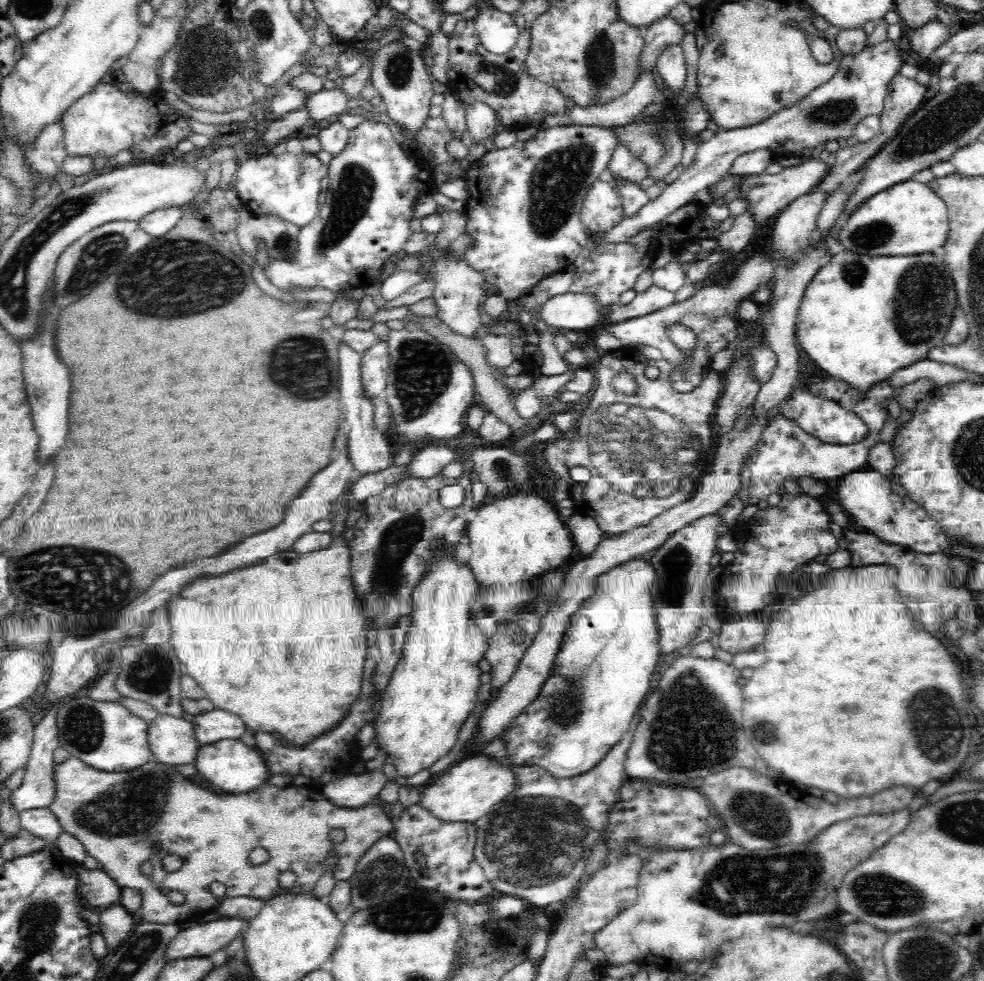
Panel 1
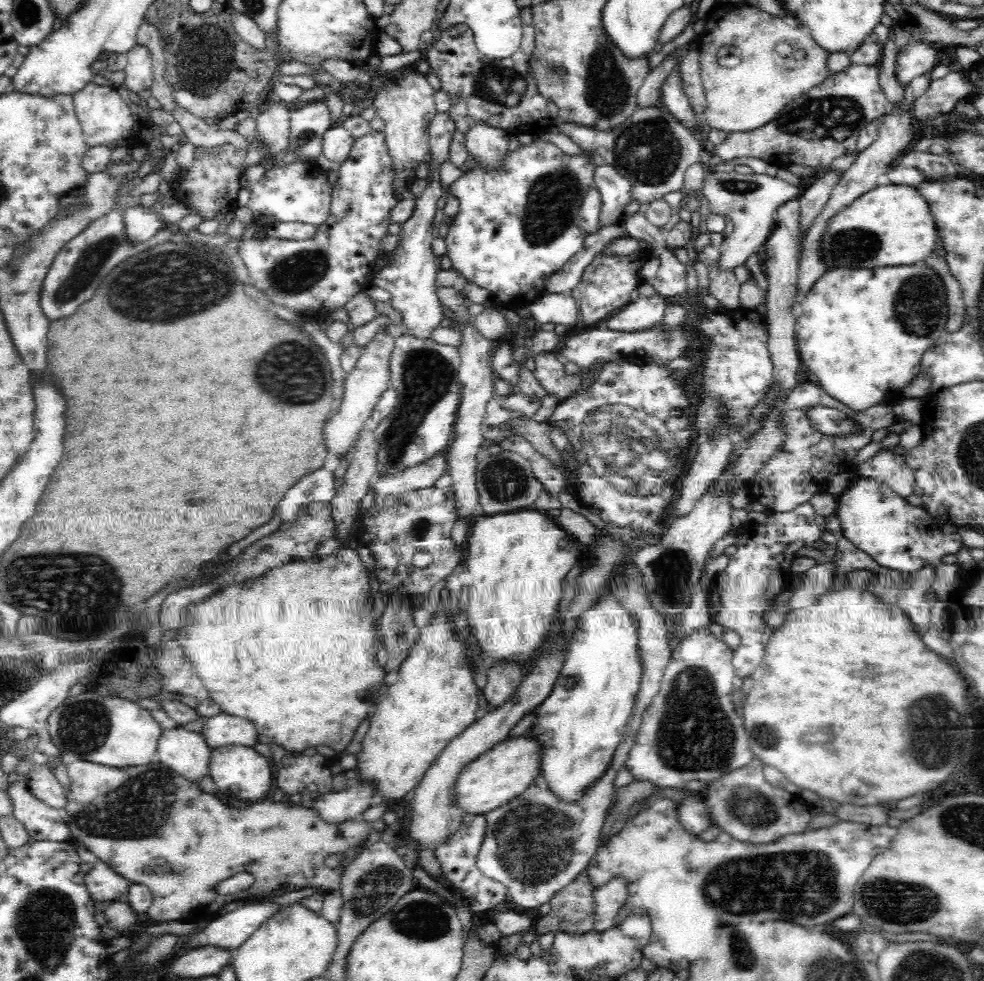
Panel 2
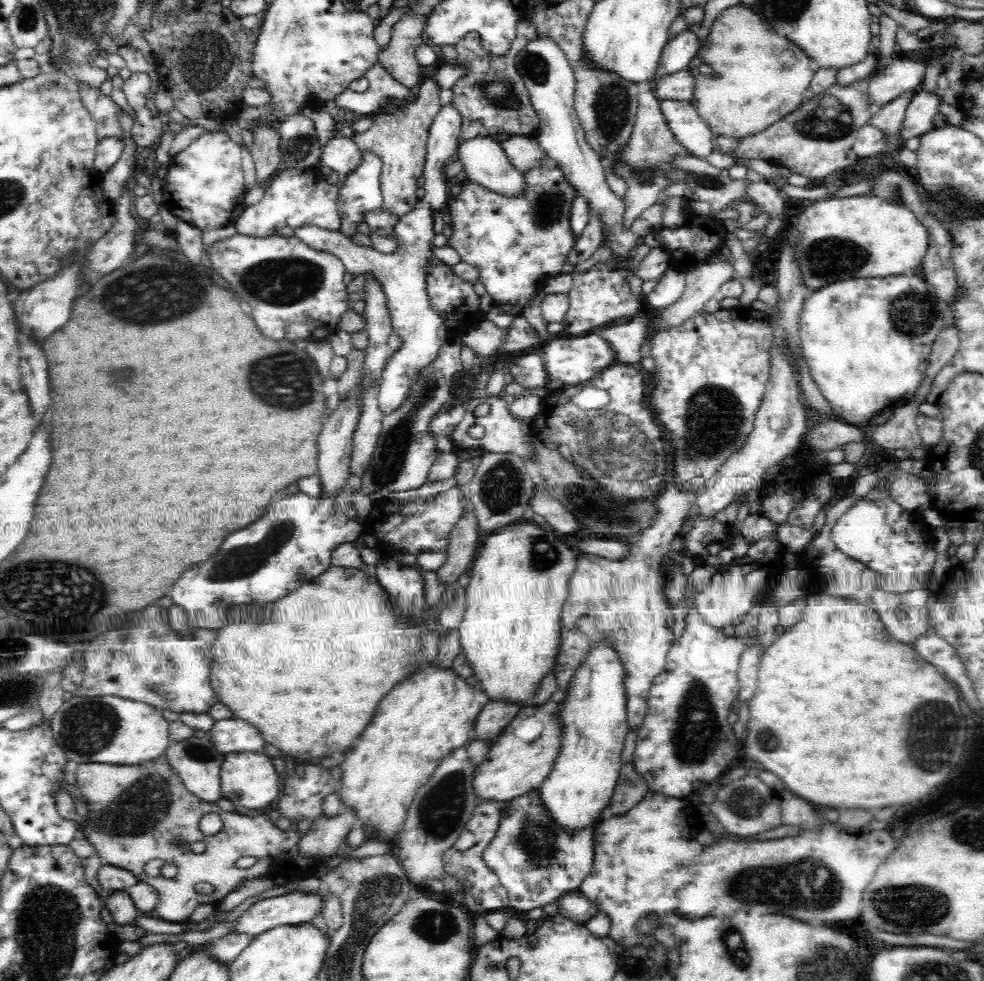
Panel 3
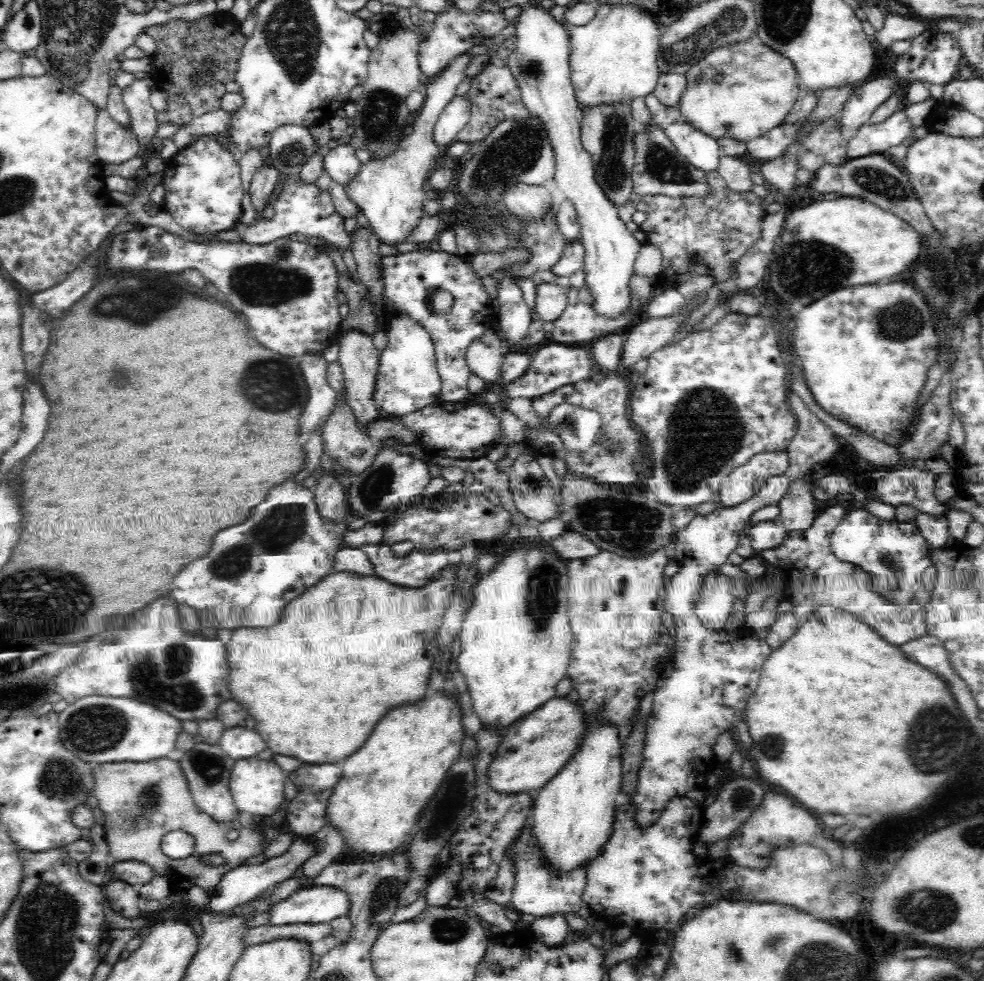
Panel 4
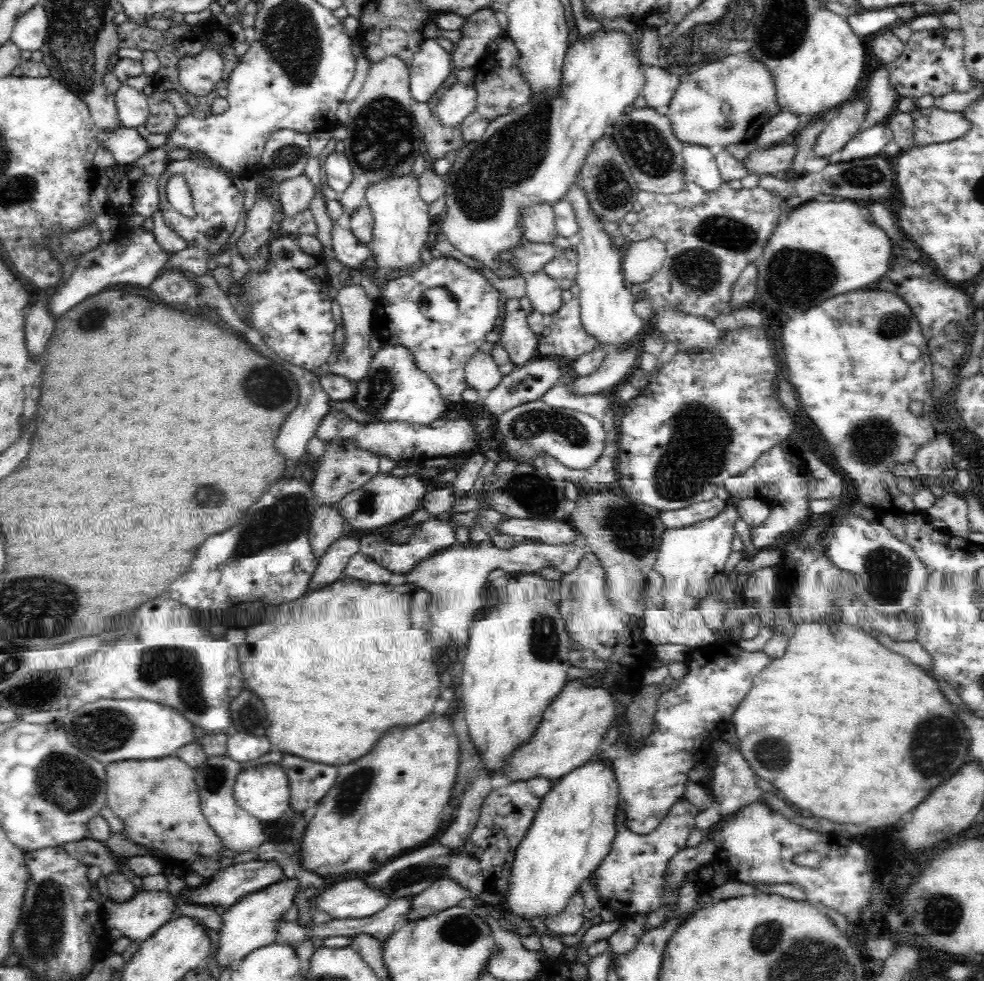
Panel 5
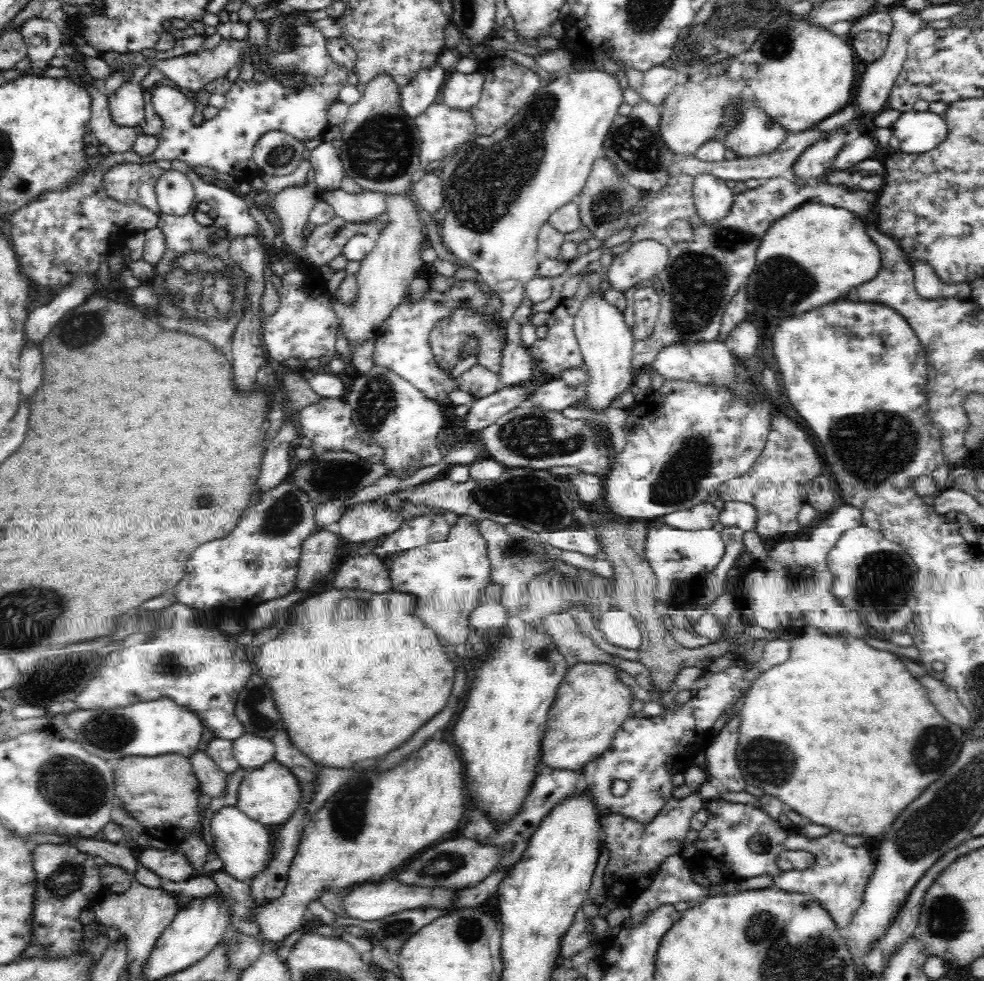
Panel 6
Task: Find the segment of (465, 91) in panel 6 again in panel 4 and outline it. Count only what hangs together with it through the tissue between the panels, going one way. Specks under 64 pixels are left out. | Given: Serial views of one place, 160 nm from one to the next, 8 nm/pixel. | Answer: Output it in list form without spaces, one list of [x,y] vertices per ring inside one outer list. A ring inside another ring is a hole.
[[[464,95],[454,96],[444,107],[433,131],[434,143],[442,154],[456,141],[456,136],[466,127],[470,117],[470,101]]]

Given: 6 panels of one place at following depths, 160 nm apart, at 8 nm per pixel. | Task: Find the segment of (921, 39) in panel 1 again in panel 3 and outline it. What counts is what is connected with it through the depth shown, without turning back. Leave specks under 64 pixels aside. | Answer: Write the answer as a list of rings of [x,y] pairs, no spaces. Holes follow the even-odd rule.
[[[896,55],[880,73],[875,72],[867,78],[867,99],[873,109],[892,102],[903,92],[919,89],[926,64],[918,58]]]

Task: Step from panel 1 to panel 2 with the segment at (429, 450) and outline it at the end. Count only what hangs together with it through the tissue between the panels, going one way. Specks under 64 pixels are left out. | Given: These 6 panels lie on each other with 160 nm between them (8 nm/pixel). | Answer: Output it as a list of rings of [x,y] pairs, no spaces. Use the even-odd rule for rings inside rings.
[[[436,454],[416,466],[404,468],[392,476],[376,475],[370,487],[376,495],[398,494],[420,490],[421,488],[434,487],[434,483],[444,472],[447,472],[447,460],[443,454]]]

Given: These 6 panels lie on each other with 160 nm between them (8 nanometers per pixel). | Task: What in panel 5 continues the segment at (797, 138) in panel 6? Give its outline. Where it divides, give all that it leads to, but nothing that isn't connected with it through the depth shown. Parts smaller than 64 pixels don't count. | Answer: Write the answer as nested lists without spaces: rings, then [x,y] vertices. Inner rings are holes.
[[[789,139],[779,145],[750,152],[742,163],[748,169],[748,173],[756,174],[760,178],[765,175],[774,177],[777,172],[791,173],[797,150],[797,144],[792,144],[792,140]]]

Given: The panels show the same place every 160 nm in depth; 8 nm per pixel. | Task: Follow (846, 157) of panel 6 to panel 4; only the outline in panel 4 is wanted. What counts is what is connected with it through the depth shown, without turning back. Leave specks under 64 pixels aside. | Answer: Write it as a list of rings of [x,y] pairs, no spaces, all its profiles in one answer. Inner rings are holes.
[[[902,103],[901,107],[884,122],[862,126],[851,134],[847,144],[848,159],[883,153],[903,144],[906,138],[911,139],[914,128],[906,118],[905,109],[906,104]]]

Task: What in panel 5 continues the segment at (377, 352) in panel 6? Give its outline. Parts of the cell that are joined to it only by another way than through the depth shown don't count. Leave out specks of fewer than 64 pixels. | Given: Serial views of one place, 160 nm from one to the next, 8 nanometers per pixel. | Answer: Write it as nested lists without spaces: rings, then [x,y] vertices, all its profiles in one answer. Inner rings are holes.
[[[441,256],[404,279],[378,283],[386,286],[374,296],[372,332],[384,345],[401,344],[411,354],[415,365],[423,370],[439,388],[446,403],[462,400],[461,394],[468,387],[465,366],[476,350],[486,342],[486,333],[495,330],[494,322],[502,313],[503,297],[478,270],[468,268],[458,259]],[[441,286],[450,292],[458,304],[457,317],[450,323],[437,323],[426,317],[428,304],[424,296],[430,288]]]

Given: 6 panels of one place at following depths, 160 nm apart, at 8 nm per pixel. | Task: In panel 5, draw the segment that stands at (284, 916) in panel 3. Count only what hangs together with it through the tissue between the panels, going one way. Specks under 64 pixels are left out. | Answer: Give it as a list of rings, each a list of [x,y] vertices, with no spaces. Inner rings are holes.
[[[346,879],[308,900],[311,908],[330,914],[333,919],[363,919],[390,904],[388,895],[373,890],[362,879]]]

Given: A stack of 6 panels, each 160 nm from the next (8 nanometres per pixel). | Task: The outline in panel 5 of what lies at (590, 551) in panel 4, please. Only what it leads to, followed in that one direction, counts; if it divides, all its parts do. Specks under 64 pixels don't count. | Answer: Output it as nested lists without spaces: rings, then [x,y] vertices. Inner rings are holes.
[[[489,540],[468,541],[453,544],[432,553],[428,558],[417,562],[406,574],[408,585],[420,587],[429,594],[428,612],[431,625],[442,628],[450,635],[450,645],[466,645],[469,640],[471,623],[478,613],[486,608],[485,589],[489,586],[488,574],[495,568],[502,568],[507,573],[540,572],[551,566],[562,574],[570,574],[580,559],[588,552],[587,547],[575,544],[540,544],[535,541],[518,541],[510,550],[500,550]]]

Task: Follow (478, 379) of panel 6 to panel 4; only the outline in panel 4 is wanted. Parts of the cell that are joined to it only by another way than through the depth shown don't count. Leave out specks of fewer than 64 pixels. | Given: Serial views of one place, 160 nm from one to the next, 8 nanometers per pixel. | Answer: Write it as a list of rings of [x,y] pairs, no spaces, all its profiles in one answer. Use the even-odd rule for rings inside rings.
[[[488,328],[478,340],[474,340],[466,350],[469,371],[482,378],[486,386],[497,383],[503,361],[503,339],[500,333]]]

